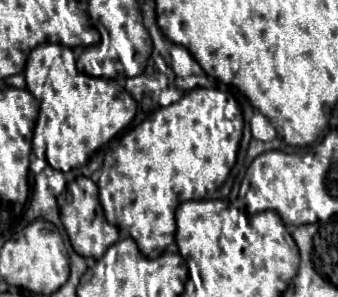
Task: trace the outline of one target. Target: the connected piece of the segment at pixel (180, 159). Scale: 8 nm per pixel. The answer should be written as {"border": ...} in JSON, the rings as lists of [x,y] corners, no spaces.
{"border":[[[192,89],[188,91],[180,101],[172,103],[170,107],[162,107],[158,109],[152,117],[148,117],[146,121],[142,121],[140,125],[136,125],[134,129],[130,129],[128,133],[114,138],[110,144],[108,151],[104,157],[103,166],[101,169],[101,176],[97,183],[99,189],[99,201],[102,205],[106,220],[115,225],[121,236],[125,239],[131,237],[136,241],[138,249],[142,251],[142,255],[146,255],[148,259],[156,259],[164,253],[164,249],[174,241],[174,233],[176,233],[176,225],[174,225],[174,211],[180,203],[184,203],[186,199],[208,199],[222,183],[224,179],[228,177],[232,165],[236,163],[236,153],[238,153],[238,143],[240,143],[240,137],[242,137],[242,131],[244,127],[244,119],[241,108],[236,99],[229,93],[224,93],[220,89]]]}

